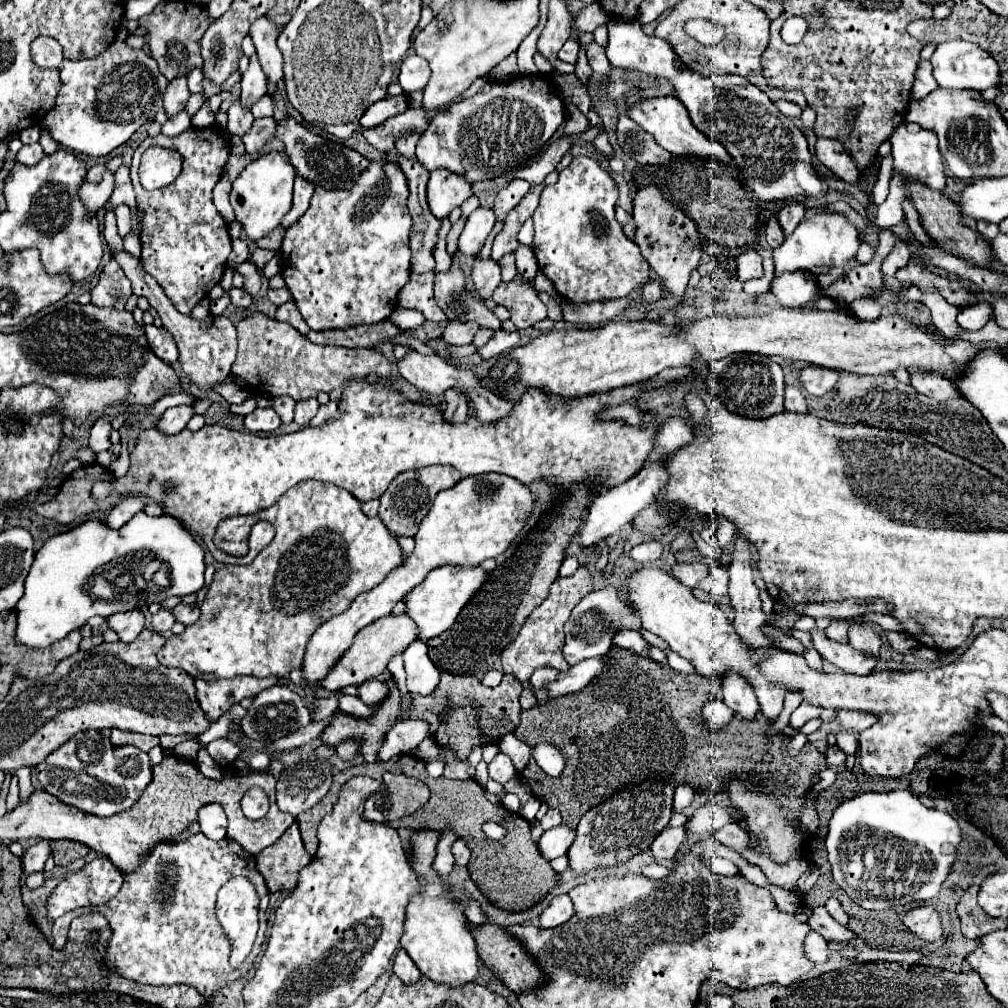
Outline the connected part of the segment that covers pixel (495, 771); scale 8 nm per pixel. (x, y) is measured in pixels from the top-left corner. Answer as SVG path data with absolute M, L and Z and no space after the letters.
M499 753L491 763L489 763L489 777L497 783L507 783L509 781L509 767L515 767L513 761L505 755L505 753Z

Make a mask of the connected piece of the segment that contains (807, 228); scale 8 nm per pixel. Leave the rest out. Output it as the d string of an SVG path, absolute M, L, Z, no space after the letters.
M817 215L813 219L801 221L797 229L785 237L783 245L773 251L775 275L793 271L815 273L821 267L847 269L855 261L857 251L859 251L859 233L851 223L847 223L841 215Z

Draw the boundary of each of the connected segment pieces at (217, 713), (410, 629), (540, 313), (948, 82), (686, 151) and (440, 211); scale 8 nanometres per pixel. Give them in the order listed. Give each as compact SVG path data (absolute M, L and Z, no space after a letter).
M239 675L231 679L219 679L219 681L203 681L195 679L197 687L197 699L201 709L211 721L217 721L223 713L227 713L235 703L239 703L245 697L255 697L259 691L273 687L279 679L277 677L251 677L251 675Z
M405 613L387 615L383 619L377 619L375 623L367 625L359 631L359 635L353 639L353 647L349 647L349 651L335 663L333 671L329 671L329 675L325 675L325 679L321 679L321 687L329 689L329 691L339 691L347 685L377 677L379 673L383 673L387 669L391 655L407 649L407 645L411 641L415 641L415 637L417 637L417 627Z
M517 273L513 281L501 283L493 293L493 301L507 307L517 329L527 329L533 323L547 319L547 307L541 303L533 283L523 281L521 273Z
M947 41L937 45L937 51L931 57L933 63L933 77L939 83L939 87L947 89L975 89L985 91L989 87L997 85L997 79L1001 75L999 63L981 47L967 41Z
M657 97L657 99L645 99L637 105L633 105L627 115L639 123L647 133L651 133L655 137L655 141L667 149L673 155L701 155L701 157L713 157L721 163L729 163L733 165L733 157L729 153L725 153L725 147L721 147L721 143L707 139L705 133L697 131L689 119L689 113L685 109L685 105L677 99L677 97Z
M445 169L431 173L427 183L427 203L437 219L445 219L455 207L459 207L471 195L471 185L461 175Z

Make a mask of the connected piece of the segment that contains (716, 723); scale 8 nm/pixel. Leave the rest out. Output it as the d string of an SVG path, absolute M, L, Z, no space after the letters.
M713 699L705 705L703 715L705 715L705 723L709 723L713 731L717 731L717 727L723 727L733 717L733 711L729 711L721 699Z

